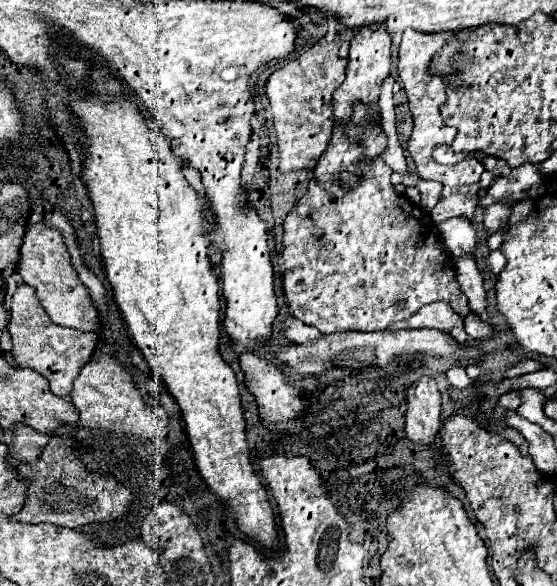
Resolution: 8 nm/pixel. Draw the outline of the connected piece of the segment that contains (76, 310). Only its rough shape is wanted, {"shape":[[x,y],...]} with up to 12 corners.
{"shape":[[30,226],[18,274],[54,324],[96,330],[98,310],[58,230]]}

